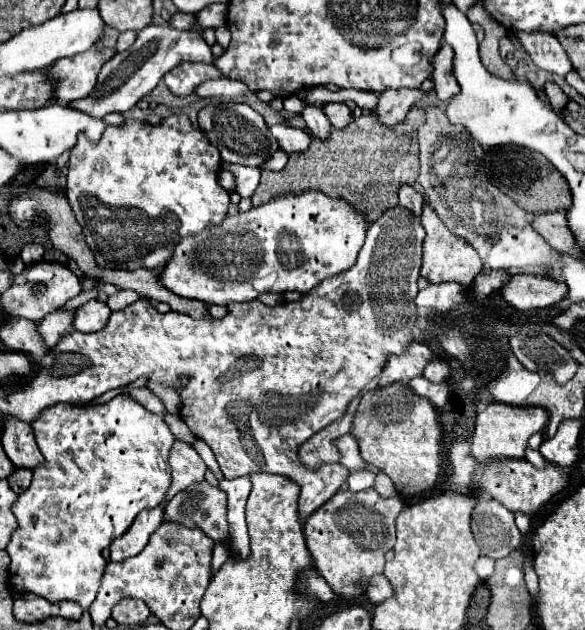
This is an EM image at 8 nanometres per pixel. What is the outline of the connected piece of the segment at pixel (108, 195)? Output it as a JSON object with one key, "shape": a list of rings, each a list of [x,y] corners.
{"shape":[[[171,115],[157,127],[129,119],[123,127],[107,127],[105,137],[101,137],[97,145],[81,135],[71,149],[65,195],[77,223],[83,227],[83,235],[97,265],[129,271],[141,267],[163,269],[181,239],[201,233],[209,225],[219,225],[229,209],[229,193],[217,183],[219,163],[221,157],[217,149],[201,129],[191,125],[187,115]]]}

